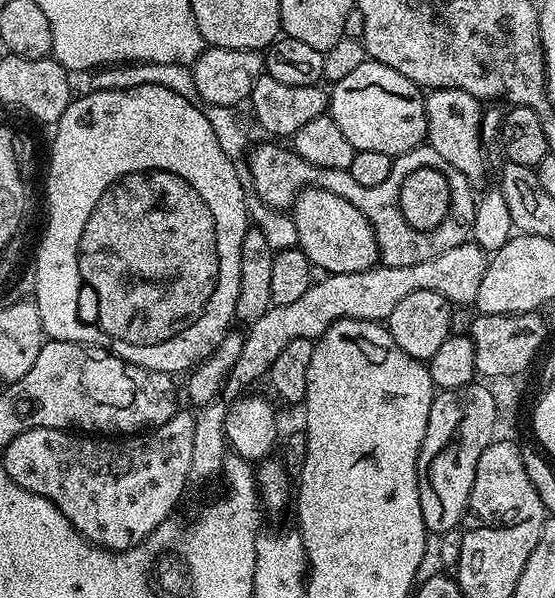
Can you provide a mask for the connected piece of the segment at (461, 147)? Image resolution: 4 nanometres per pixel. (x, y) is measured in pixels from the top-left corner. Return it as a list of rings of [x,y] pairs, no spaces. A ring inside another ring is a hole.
[[[442,88],[441,90],[428,90],[424,94],[424,107],[426,108],[426,120],[428,121],[427,145],[438,152],[438,156],[444,157],[462,176],[466,176],[469,182],[479,184],[484,178],[484,153],[485,147],[480,141],[480,122],[484,119],[481,99],[470,96],[470,92],[462,92],[458,88]]]

